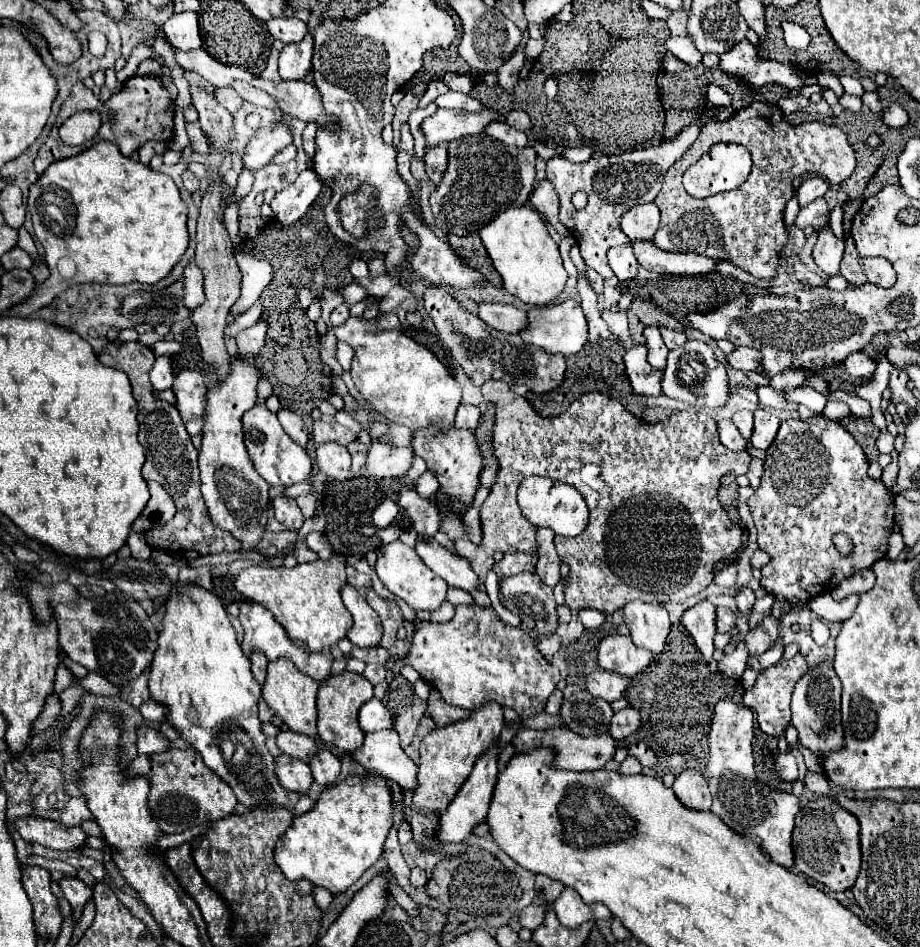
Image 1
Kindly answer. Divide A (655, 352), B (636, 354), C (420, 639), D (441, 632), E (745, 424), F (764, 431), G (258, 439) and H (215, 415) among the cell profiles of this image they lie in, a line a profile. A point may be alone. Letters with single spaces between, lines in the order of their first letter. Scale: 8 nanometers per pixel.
A
B
C D
E
F
G
H

